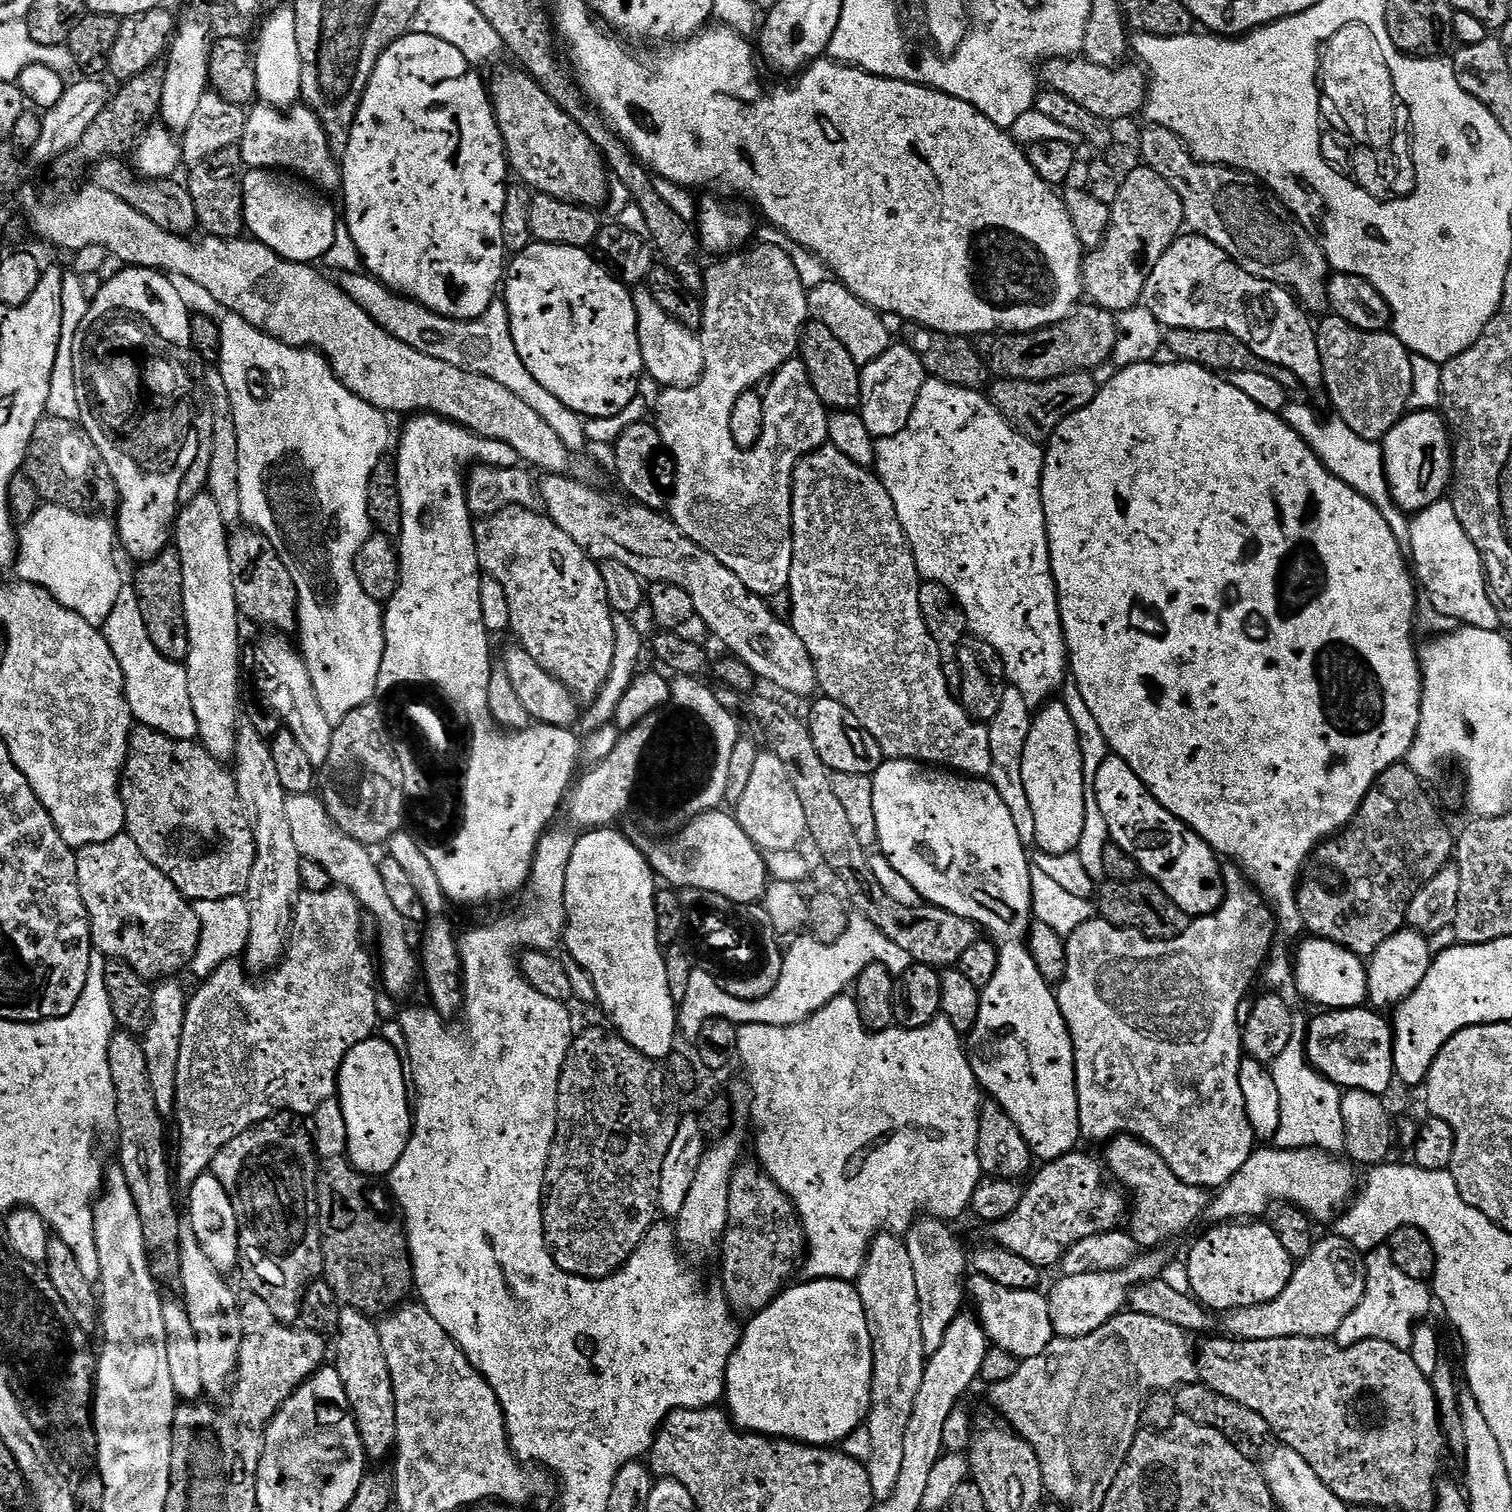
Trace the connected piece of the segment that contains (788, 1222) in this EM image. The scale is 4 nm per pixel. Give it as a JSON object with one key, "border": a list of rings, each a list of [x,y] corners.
{"border":[[[741,1163],[732,1175],[730,1186],[730,1214],[728,1215],[728,1228],[724,1231],[722,1241],[724,1248],[724,1289],[731,1307],[737,1313],[748,1312],[755,1314],[770,1306],[785,1288],[789,1287],[791,1278],[801,1267],[809,1246],[806,1235],[805,1222],[801,1219],[792,1197],[786,1195],[782,1189],[769,1178],[768,1173],[760,1167],[759,1163]]]}

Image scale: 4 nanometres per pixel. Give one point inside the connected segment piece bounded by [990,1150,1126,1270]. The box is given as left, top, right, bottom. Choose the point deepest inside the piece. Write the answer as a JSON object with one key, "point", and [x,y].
{"point":[1070,1199]}

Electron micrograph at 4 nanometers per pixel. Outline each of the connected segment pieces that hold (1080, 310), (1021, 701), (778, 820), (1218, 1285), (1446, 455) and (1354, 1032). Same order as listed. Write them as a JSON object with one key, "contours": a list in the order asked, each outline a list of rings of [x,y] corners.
{"contours":[[[[1077,307],[1076,311],[1061,324],[1052,324],[1050,327],[1040,328],[1036,332],[1001,332],[981,335],[978,340],[980,355],[988,363],[989,369],[997,377],[1005,380],[1053,380],[1071,372],[1097,370],[1096,368],[1102,367],[1107,360],[1113,359],[1116,343],[1120,338],[1120,327],[1116,324],[1116,316],[1107,312],[1105,308],[1084,307]]],[[[1010,686],[1004,691],[1002,710],[998,710],[998,714],[991,720],[988,729],[992,743],[993,763],[998,772],[1004,775],[1004,780],[995,781],[996,789],[1002,794],[1002,802],[1010,806],[1010,814],[1014,814],[1014,824],[1018,826],[1018,834],[1028,846],[1035,845],[1036,823],[1034,822],[1034,810],[1022,780],[1022,760],[1026,750],[1026,738],[1030,738],[1033,719],[1033,705],[1028,703],[1028,699],[1017,688]]],[[[761,751],[760,757],[754,762],[754,774],[742,798],[734,805],[736,821],[746,830],[748,837],[756,847],[765,853],[778,850],[797,850],[800,843],[809,839],[806,810],[802,806],[802,798],[798,798],[798,790],[792,781],[786,762],[777,756],[775,751]]],[[[1220,1222],[1197,1242],[1192,1253],[1186,1256],[1191,1272],[1191,1295],[1213,1313],[1231,1313],[1238,1308],[1249,1308],[1270,1302],[1286,1290],[1292,1277],[1294,1261],[1292,1255],[1282,1246],[1275,1228],[1268,1222]]],[[[1409,411],[1398,423],[1388,431],[1382,441],[1385,457],[1385,468],[1388,474],[1388,484],[1392,487],[1396,505],[1405,513],[1415,514],[1436,504],[1450,488],[1454,476],[1454,444],[1450,439],[1446,420],[1439,411],[1426,412]]],[[[1368,1006],[1355,1008],[1341,1008],[1328,1010],[1312,1024],[1312,1056],[1315,1067],[1319,1069],[1328,1080],[1344,1090],[1361,1088],[1363,1092],[1372,1092],[1375,1096],[1383,1097],[1384,1091],[1391,1086],[1397,1075],[1397,1057],[1394,1047],[1394,1028],[1391,1023],[1383,1020],[1379,1011]]]]}

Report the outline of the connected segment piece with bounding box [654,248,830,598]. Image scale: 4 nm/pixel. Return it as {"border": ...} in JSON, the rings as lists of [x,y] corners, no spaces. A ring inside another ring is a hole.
{"border":[[[756,248],[753,252],[748,251],[737,251],[735,254],[721,259],[724,260],[721,264],[716,264],[713,268],[707,269],[706,293],[708,292],[708,294],[705,293],[702,298],[704,302],[704,323],[702,331],[699,333],[706,354],[707,367],[704,368],[704,377],[693,388],[664,388],[660,396],[660,413],[654,417],[654,423],[661,434],[663,447],[669,448],[672,451],[673,458],[676,459],[676,489],[670,492],[672,521],[679,526],[682,534],[686,534],[686,538],[698,542],[698,546],[702,546],[710,554],[714,554],[714,558],[718,558],[718,562],[722,562],[722,566],[734,570],[734,574],[738,574],[738,578],[742,578],[742,582],[746,582],[750,591],[756,592],[762,597],[770,598],[774,593],[785,591],[788,588],[788,583],[792,577],[792,560],[796,557],[794,542],[792,541],[792,482],[794,473],[804,457],[811,452],[817,452],[819,448],[825,447],[829,443],[828,417],[830,412],[829,409],[825,408],[822,398],[818,396],[818,390],[812,385],[812,378],[804,367],[780,368],[792,355],[795,357],[799,353],[800,339],[804,335],[804,329],[810,320],[809,289],[804,287],[799,270],[796,268],[795,259],[791,255],[788,257],[780,248]],[[771,372],[776,372],[776,377],[773,378],[772,385],[769,386],[768,392],[766,391],[764,396],[764,409],[766,410],[764,433],[751,450],[742,449],[734,442],[734,434],[732,433],[732,415],[736,409],[736,404],[744,393],[753,391],[757,386],[760,386],[756,384],[762,383]]]}

